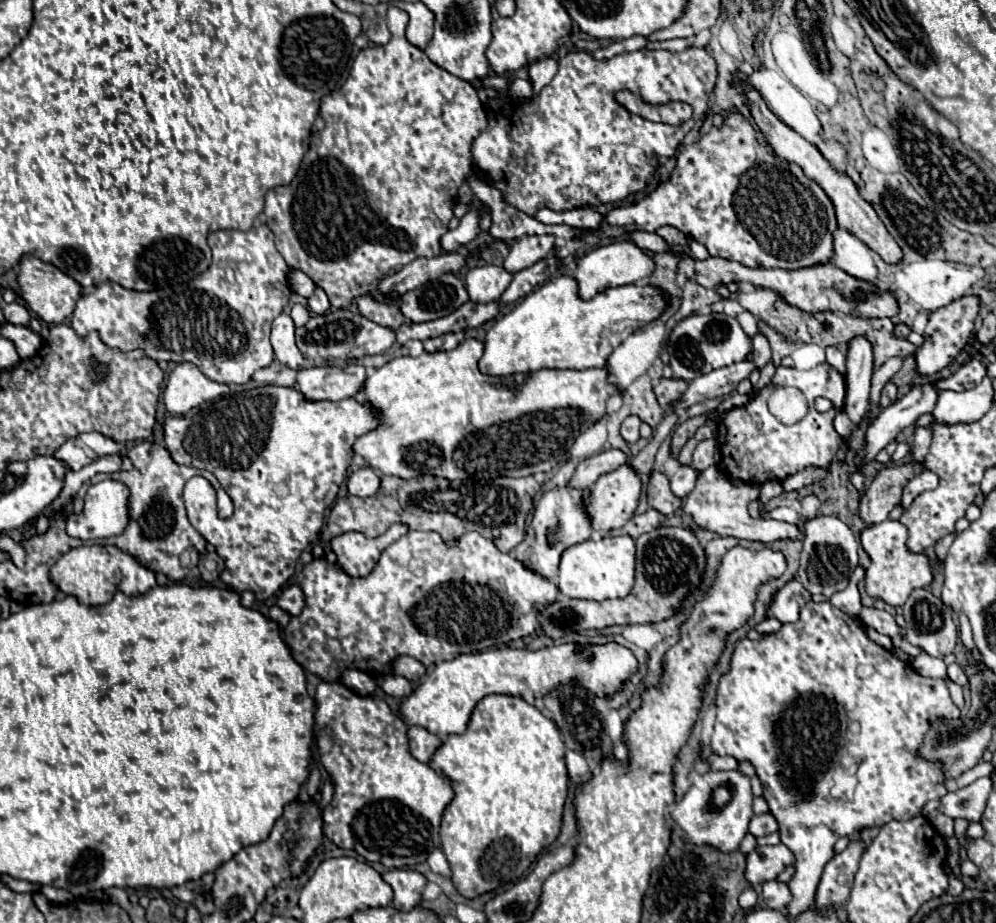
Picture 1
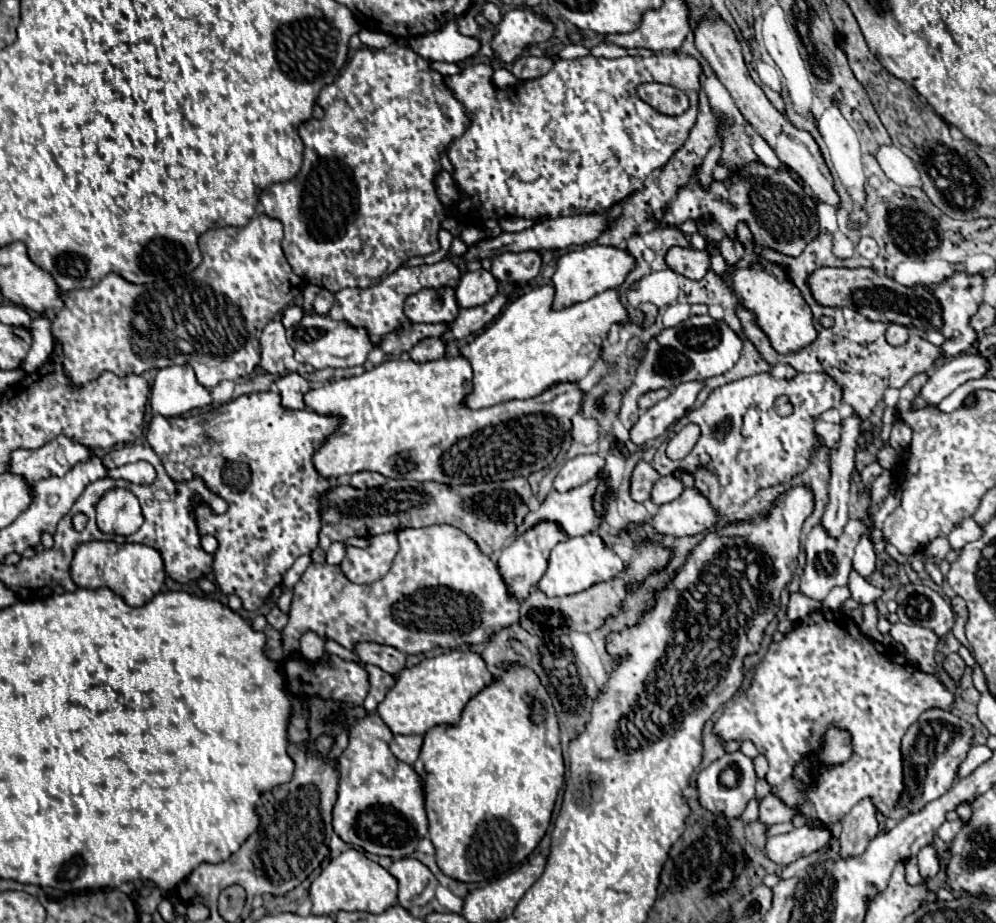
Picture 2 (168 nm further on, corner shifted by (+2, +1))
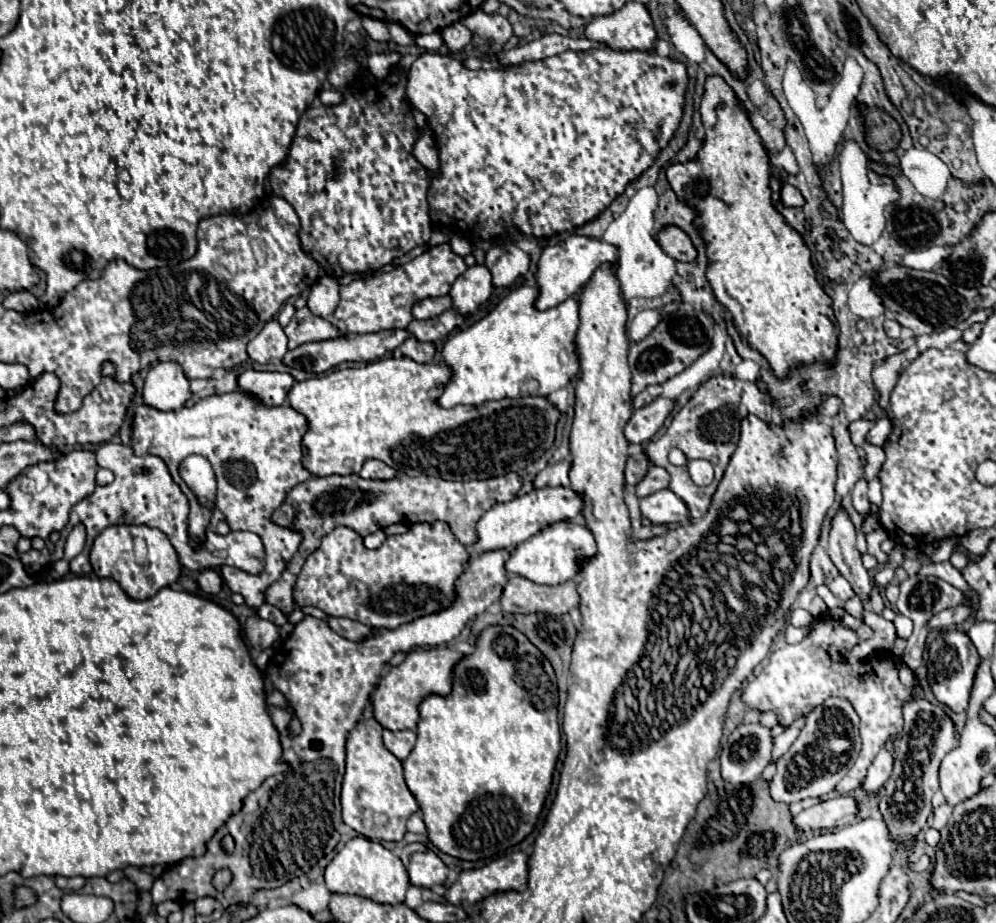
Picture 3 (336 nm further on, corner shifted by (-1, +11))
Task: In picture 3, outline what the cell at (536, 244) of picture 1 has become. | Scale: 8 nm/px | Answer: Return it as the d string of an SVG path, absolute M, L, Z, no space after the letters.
M517 244L493 246L485 256L485 266L493 276L493 286L511 286L529 270L529 264L529 254L525 254Z

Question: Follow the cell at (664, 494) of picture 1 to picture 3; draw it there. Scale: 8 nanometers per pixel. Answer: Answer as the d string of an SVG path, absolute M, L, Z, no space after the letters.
M643 452L639 456L631 456L627 460L627 466L625 466L625 482L629 486L635 486L645 476L647 468L649 468L649 462L645 460L645 454Z

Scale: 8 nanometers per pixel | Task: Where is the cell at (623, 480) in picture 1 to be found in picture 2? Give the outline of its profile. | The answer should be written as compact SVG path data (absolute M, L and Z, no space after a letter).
M596 476L596 478L588 480L586 484L574 488L574 490L562 492L562 494L556 492L556 490L552 490L552 492L548 494L548 498L540 504L538 510L528 512L528 516L526 516L526 520L522 522L522 526L518 526L518 532L524 532L526 528L534 526L534 522L540 522L540 520L554 520L554 522L558 522L568 536L584 536L584 534L596 532L596 530L602 526L602 522L604 522L604 516L596 516L596 512L594 512L594 498L596 498L596 490L598 490L600 484L606 486L606 492L604 492L604 498L602 498L602 508L608 510L610 502L616 498L616 492L614 492L612 482L610 482L608 476L606 476L606 478L598 478L598 476Z

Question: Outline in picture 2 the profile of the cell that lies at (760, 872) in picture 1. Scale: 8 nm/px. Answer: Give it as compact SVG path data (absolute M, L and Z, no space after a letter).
M812 826L794 828L788 834L768 838L764 856L780 866L788 866L800 856L812 854L824 844L828 844L830 838L832 838L832 832L828 828L812 828Z

